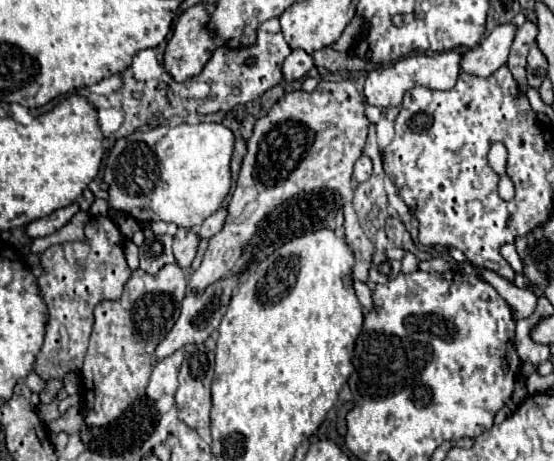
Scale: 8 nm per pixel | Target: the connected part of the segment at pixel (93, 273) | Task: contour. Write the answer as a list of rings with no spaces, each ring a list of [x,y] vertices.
[[[101,217],[101,225],[97,219],[89,221],[85,227],[85,241],[53,245],[41,253],[41,267],[45,273],[39,277],[39,293],[49,307],[49,321],[43,349],[35,361],[35,373],[43,381],[63,379],[67,373],[83,367],[95,305],[119,299],[131,277],[121,245],[123,235],[119,227],[109,217]]]

